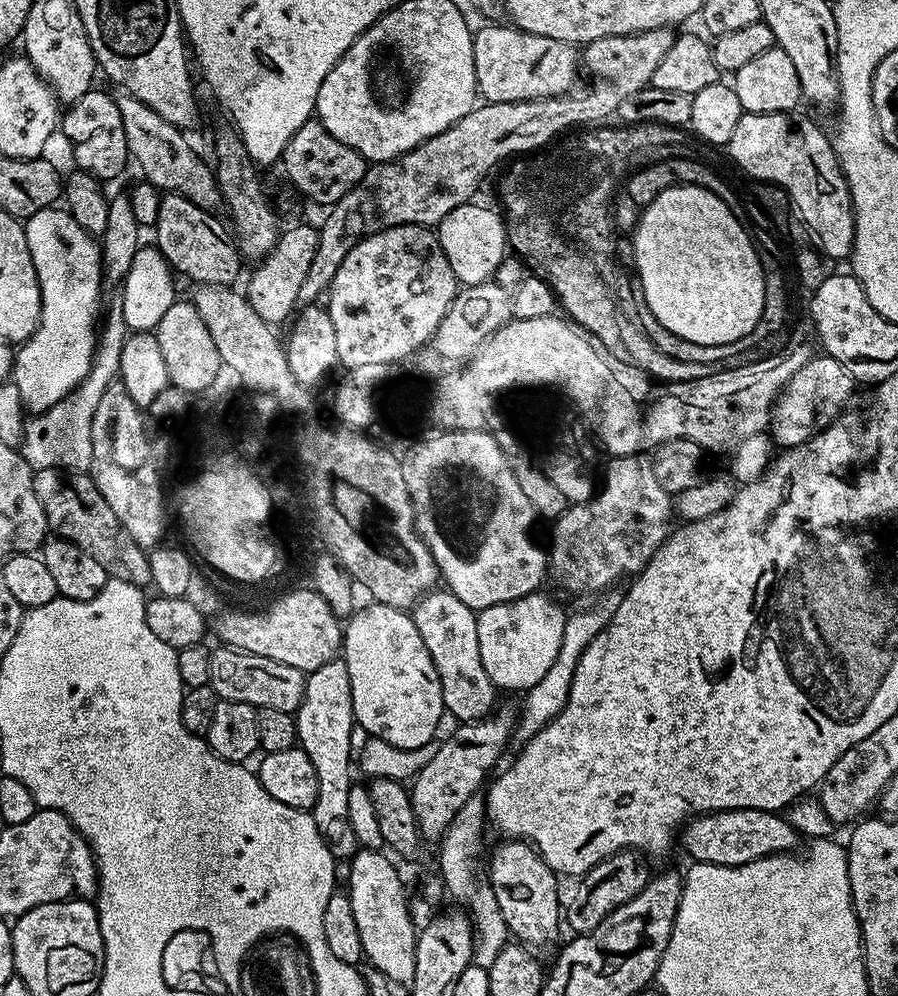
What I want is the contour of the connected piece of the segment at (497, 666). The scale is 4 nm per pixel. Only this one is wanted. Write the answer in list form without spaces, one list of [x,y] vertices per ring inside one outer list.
[[[534,591],[520,599],[499,603],[477,613],[478,646],[482,666],[493,685],[504,690],[528,691],[550,670],[561,646],[567,611],[550,597]]]

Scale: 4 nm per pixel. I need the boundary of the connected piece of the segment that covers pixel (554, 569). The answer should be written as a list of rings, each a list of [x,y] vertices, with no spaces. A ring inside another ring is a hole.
[[[647,455],[618,456],[611,461],[608,478],[602,489],[583,504],[572,504],[555,521],[552,548],[548,552],[550,580],[576,596],[592,596],[611,589],[615,580],[623,576],[635,577],[650,562],[650,558],[663,546],[674,527],[674,496],[664,487],[655,463]]]

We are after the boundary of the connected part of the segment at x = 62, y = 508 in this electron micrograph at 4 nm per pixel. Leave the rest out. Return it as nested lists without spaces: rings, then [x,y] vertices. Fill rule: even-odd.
[[[50,468],[37,471],[34,479],[36,493],[57,537],[72,540],[82,546],[90,558],[95,558],[107,570],[111,579],[137,586],[149,583],[148,552],[127,532],[118,514],[110,510],[110,502],[102,498],[102,490],[98,490],[91,475],[83,471],[69,471],[65,474],[59,468]]]

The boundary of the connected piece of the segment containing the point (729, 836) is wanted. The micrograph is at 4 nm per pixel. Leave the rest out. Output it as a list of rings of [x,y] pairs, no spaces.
[[[735,808],[693,816],[683,825],[678,840],[684,843],[689,861],[714,866],[742,866],[758,858],[791,853],[798,841],[798,833],[783,815],[753,808]]]

